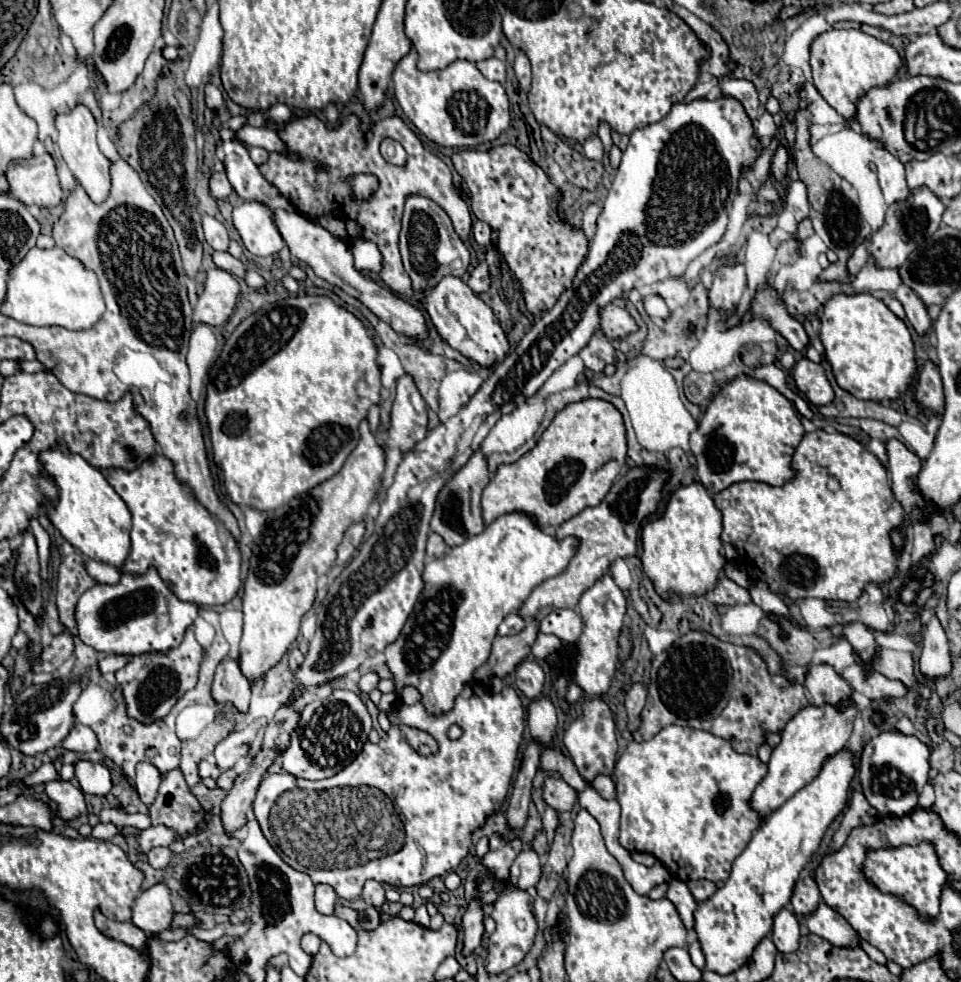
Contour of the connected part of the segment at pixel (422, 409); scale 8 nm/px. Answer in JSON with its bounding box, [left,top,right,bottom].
[381,375,427,453]

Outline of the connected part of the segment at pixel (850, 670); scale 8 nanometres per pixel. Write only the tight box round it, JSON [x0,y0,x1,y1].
[841,665,909,699]

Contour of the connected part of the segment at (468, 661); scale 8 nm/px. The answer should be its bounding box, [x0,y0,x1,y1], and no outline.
[379,513,577,715]

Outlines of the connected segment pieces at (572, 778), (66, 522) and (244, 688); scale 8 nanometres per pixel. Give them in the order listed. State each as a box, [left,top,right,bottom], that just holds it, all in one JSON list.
[[541,749,587,791],[39,443,131,567],[213,657,253,711]]

